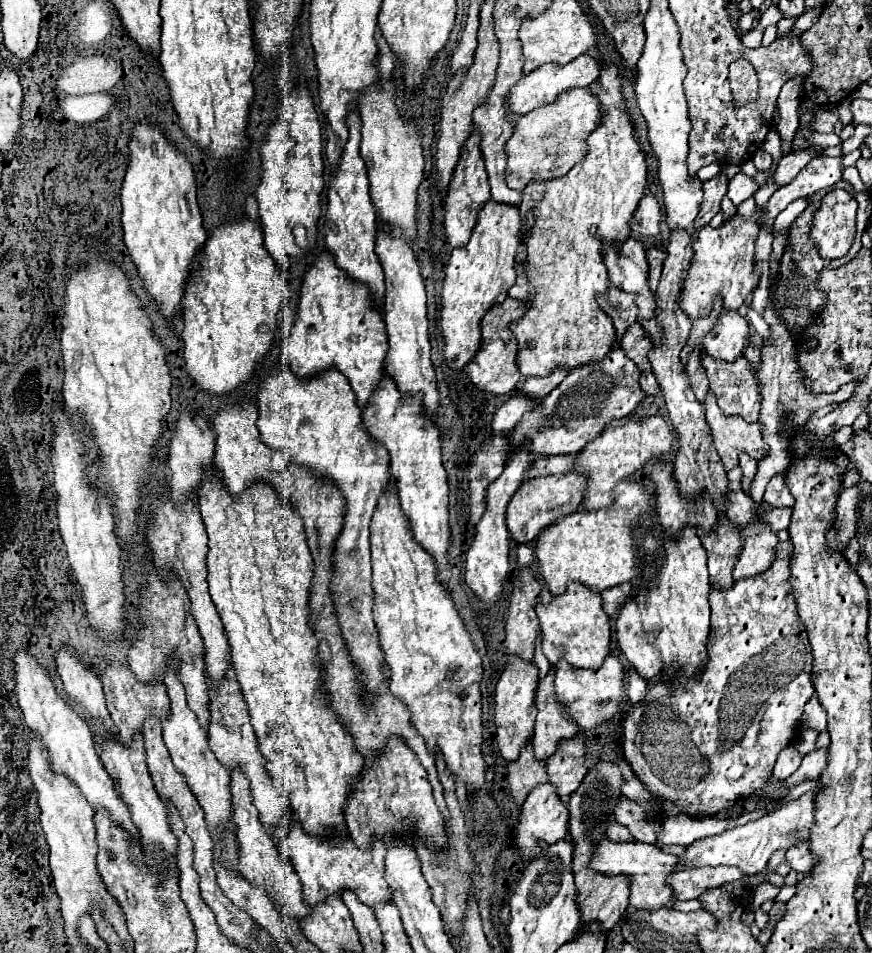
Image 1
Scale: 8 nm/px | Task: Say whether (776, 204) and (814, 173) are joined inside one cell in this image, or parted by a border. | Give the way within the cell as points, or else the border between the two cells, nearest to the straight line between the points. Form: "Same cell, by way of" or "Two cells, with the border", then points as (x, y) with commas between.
Same cell, by way of (795, 185)

